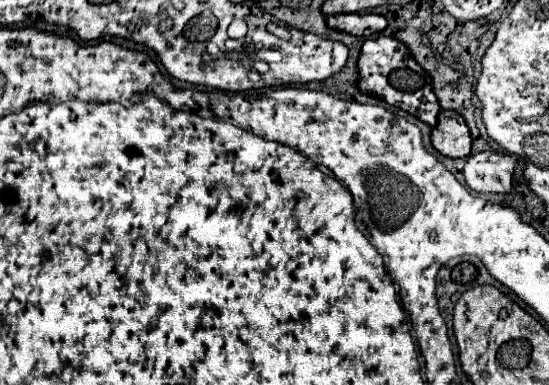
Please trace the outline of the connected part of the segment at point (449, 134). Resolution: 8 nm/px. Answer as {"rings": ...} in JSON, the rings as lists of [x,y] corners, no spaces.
{"rings":[[[442,110],[438,114],[438,124],[436,128],[432,128],[430,142],[440,154],[450,158],[464,158],[472,148],[470,130],[464,118],[450,110]]]}

